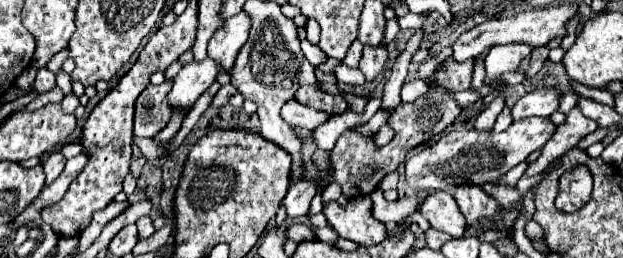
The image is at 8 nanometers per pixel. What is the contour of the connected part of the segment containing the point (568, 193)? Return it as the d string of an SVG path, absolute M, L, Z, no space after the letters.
M582 164L564 172L558 180L558 196L555 205L565 213L579 210L590 200L592 194L592 174Z

